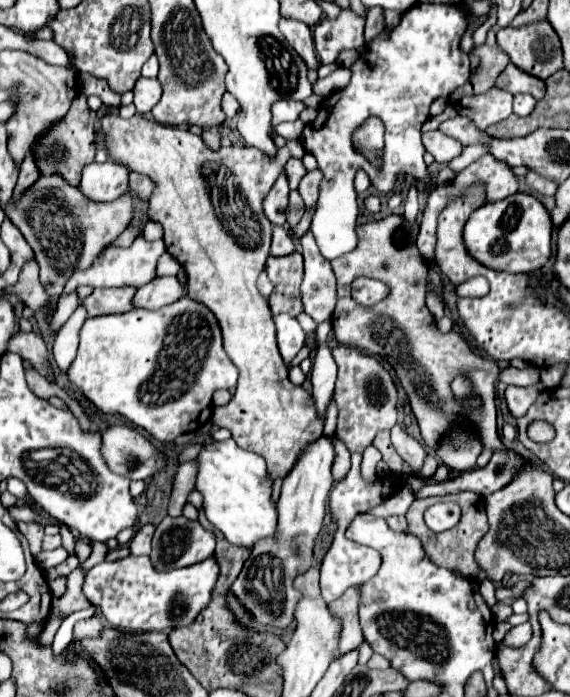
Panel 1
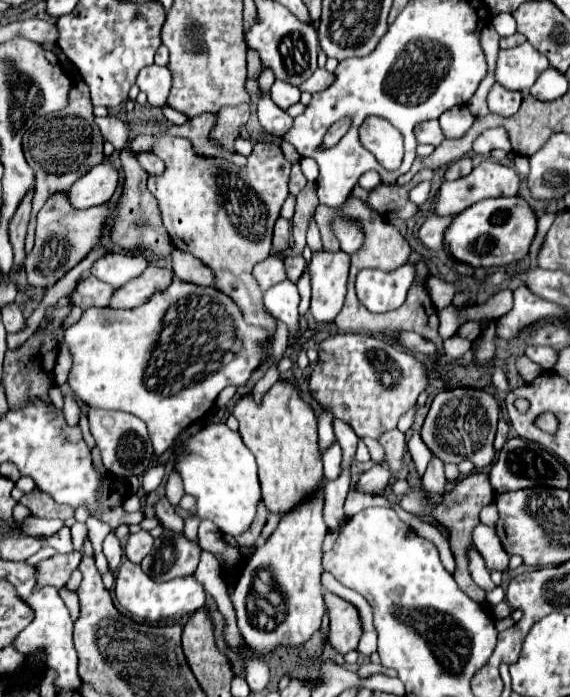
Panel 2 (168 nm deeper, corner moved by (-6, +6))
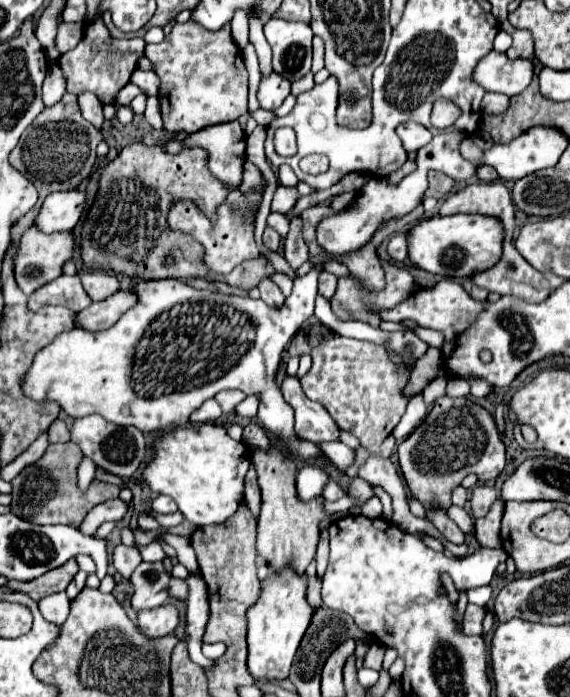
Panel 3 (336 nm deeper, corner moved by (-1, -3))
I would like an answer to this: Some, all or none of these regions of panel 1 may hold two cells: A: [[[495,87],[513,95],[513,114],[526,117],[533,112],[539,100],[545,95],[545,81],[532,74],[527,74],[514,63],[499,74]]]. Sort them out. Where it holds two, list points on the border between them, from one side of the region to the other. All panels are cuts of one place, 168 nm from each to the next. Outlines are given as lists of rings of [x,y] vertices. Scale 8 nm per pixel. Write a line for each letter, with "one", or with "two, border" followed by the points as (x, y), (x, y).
A: two, border (513, 95), (520, 92), (531, 93), (537, 101)

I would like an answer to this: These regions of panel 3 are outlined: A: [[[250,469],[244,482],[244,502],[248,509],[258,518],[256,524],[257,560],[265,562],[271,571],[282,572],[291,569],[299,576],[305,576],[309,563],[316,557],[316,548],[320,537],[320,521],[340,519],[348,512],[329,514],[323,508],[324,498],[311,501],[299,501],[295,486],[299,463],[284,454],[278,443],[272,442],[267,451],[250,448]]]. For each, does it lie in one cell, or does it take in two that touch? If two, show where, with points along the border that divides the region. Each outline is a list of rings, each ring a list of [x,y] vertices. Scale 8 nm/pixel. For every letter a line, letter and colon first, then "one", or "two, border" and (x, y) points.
A: two, border (251, 460), (257, 476), (261, 498), (257, 517)

